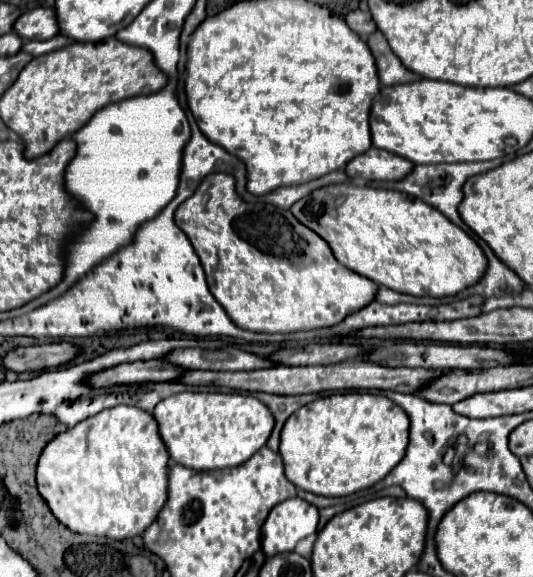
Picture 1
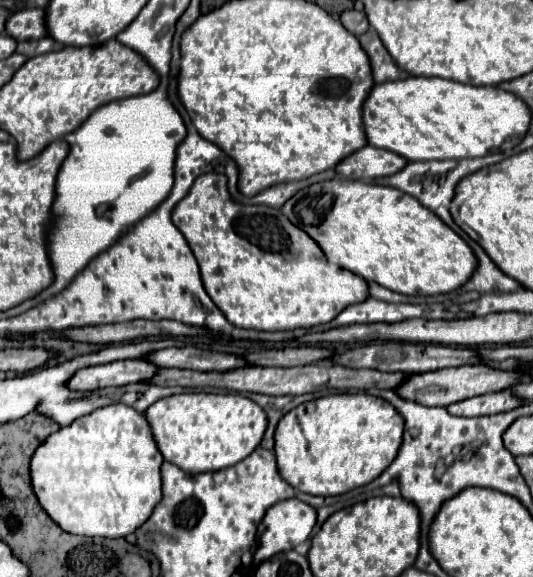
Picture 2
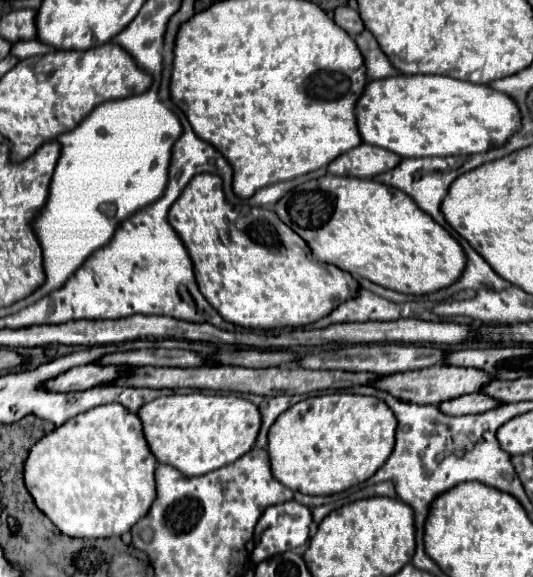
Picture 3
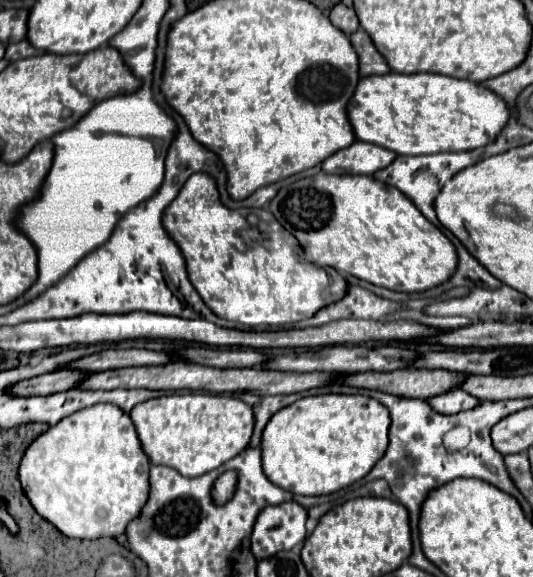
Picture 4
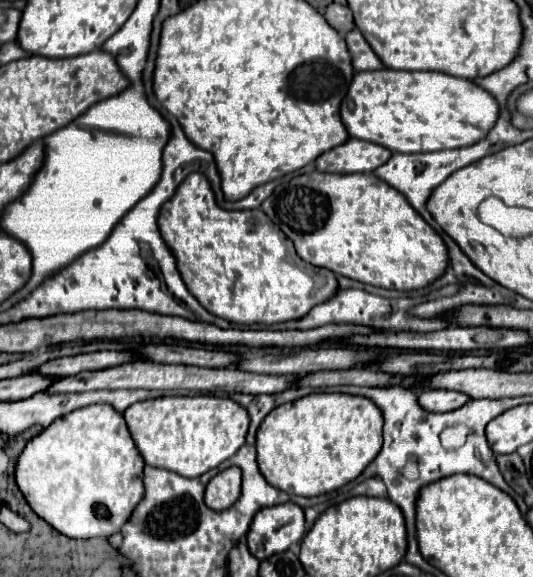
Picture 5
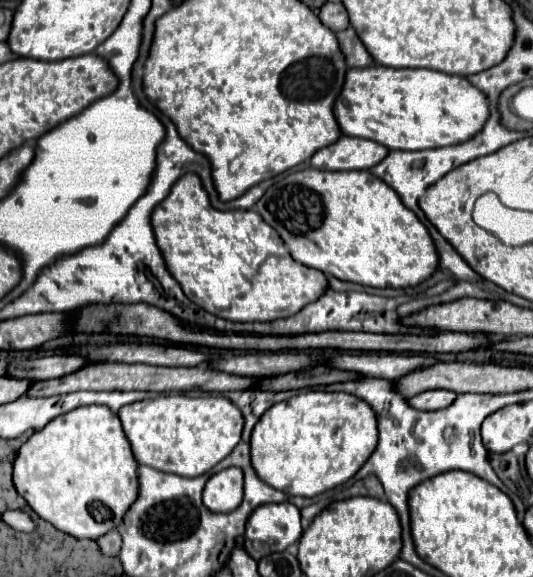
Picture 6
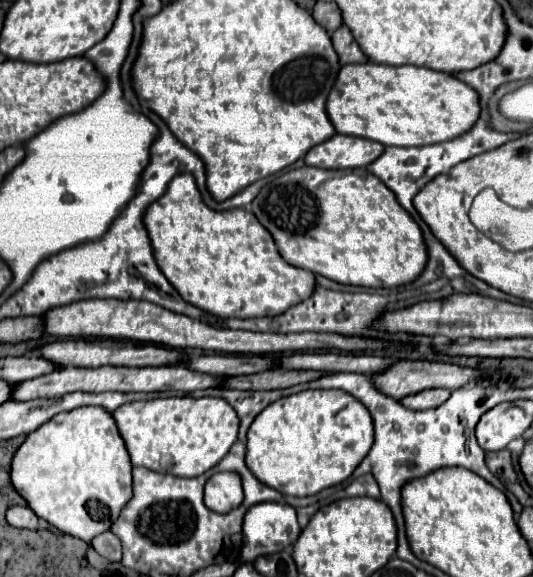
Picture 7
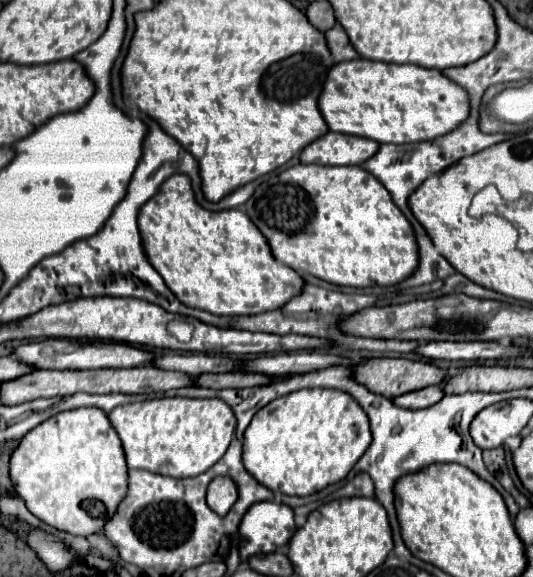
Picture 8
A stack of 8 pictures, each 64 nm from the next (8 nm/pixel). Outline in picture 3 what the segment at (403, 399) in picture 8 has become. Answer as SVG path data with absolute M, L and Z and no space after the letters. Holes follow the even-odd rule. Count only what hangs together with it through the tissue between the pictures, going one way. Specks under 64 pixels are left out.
M462 394L458 398L446 400L442 404L438 404L438 410L442 410L444 414L450 416L460 416L460 414L480 414L486 412L488 408L496 408L496 400L488 400L488 396L480 396L480 394Z

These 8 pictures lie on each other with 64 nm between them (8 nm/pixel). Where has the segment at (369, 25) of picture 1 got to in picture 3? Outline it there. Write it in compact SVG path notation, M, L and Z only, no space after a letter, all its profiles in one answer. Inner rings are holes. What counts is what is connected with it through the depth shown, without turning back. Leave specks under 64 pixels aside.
M346 6L334 10L334 22L342 30L346 30L350 36L356 36L360 30L364 30L364 24L362 24L360 14L356 10L352 10L352 8L346 8Z

